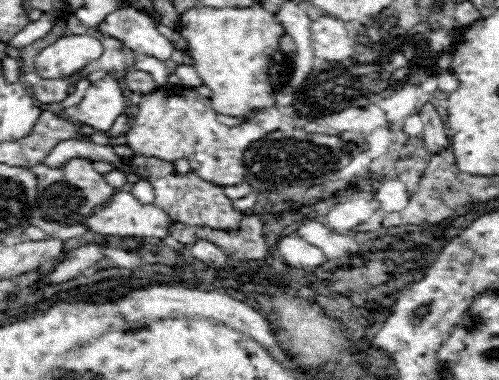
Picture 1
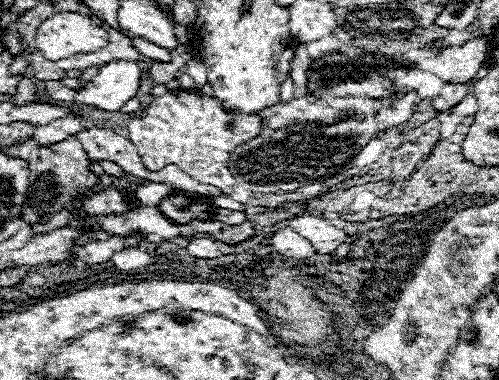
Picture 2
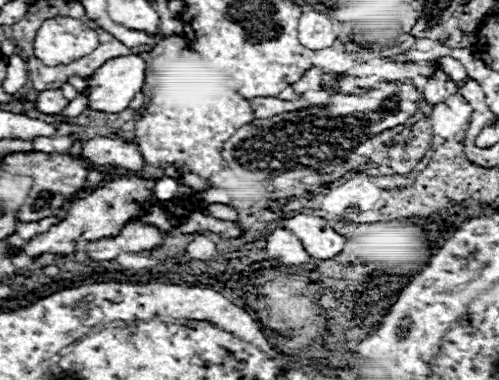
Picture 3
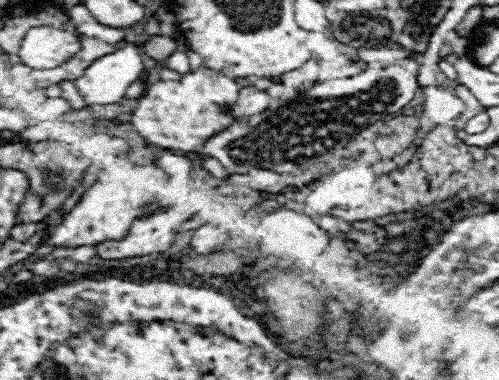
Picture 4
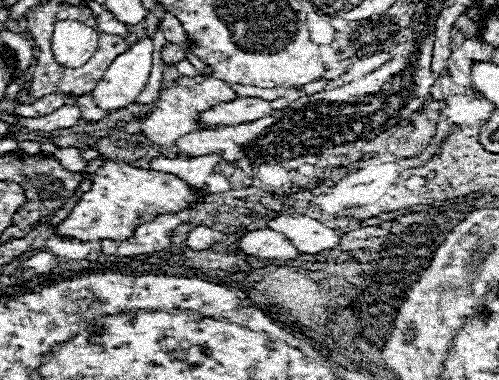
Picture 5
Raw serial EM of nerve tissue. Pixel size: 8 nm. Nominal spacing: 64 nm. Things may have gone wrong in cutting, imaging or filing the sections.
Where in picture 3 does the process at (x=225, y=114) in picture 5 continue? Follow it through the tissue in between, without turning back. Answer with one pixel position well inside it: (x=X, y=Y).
(x=263, y=108)

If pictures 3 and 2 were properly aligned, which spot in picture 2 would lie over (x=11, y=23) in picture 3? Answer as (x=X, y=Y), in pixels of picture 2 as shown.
(x=15, y=16)

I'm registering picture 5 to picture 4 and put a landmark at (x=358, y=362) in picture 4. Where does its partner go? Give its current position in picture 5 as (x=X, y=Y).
(x=367, y=361)

